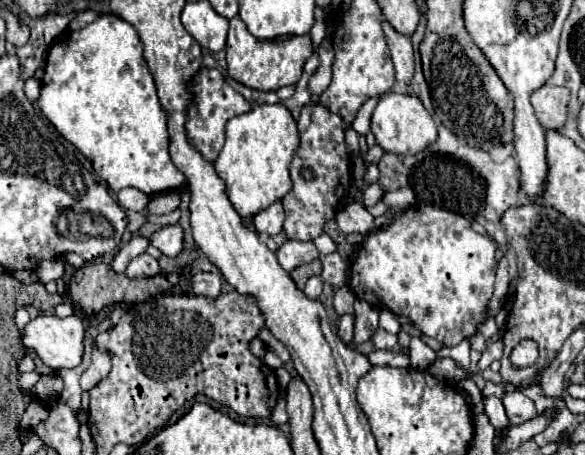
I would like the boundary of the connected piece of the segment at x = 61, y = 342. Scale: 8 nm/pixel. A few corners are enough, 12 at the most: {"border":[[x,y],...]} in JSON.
{"border":[[40,313],[22,345],[52,369],[76,367],[84,353],[80,317]]}

